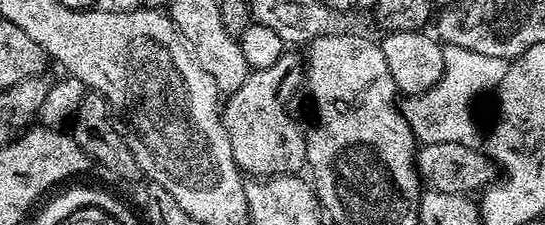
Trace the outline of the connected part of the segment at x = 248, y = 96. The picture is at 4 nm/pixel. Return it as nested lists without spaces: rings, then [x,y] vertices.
[[[284,53],[280,57],[280,61],[276,61],[276,65],[268,65],[268,69],[260,69],[259,71],[251,70],[250,76],[244,81],[244,85],[240,85],[240,89],[229,92],[227,101],[225,100],[224,106],[221,108],[222,124],[228,133],[228,137],[232,141],[232,157],[236,161],[239,171],[245,173],[250,177],[269,177],[272,175],[297,175],[306,167],[306,131],[301,127],[292,116],[286,112],[286,107],[282,104],[282,86],[285,85],[286,79],[290,79],[294,75],[294,70],[300,67],[300,59],[290,53]]]

